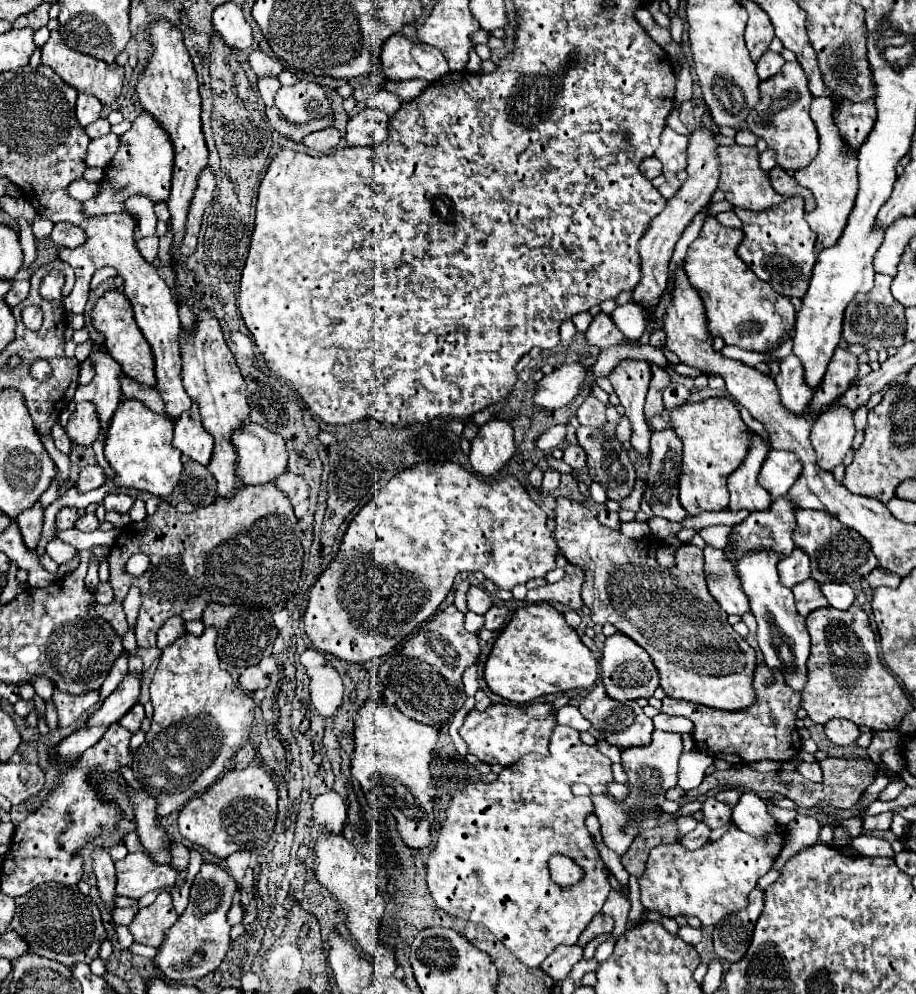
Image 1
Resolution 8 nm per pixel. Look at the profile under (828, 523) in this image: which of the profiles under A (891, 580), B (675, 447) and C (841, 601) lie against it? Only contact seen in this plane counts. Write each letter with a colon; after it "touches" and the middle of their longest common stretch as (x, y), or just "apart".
A: touches (870, 571)
B: apart
C: touches (836, 582)

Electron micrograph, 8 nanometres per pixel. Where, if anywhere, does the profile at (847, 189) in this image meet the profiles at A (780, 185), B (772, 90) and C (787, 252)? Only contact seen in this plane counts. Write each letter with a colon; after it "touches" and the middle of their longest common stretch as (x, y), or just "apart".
A: touches (809, 191)
B: touches (817, 135)
C: touches (813, 231)

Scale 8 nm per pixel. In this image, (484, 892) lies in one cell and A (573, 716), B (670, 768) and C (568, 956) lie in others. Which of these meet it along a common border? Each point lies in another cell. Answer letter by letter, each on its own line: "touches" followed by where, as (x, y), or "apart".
A: touches (569, 727)
B: touches (593, 800)
C: touches (553, 950)

